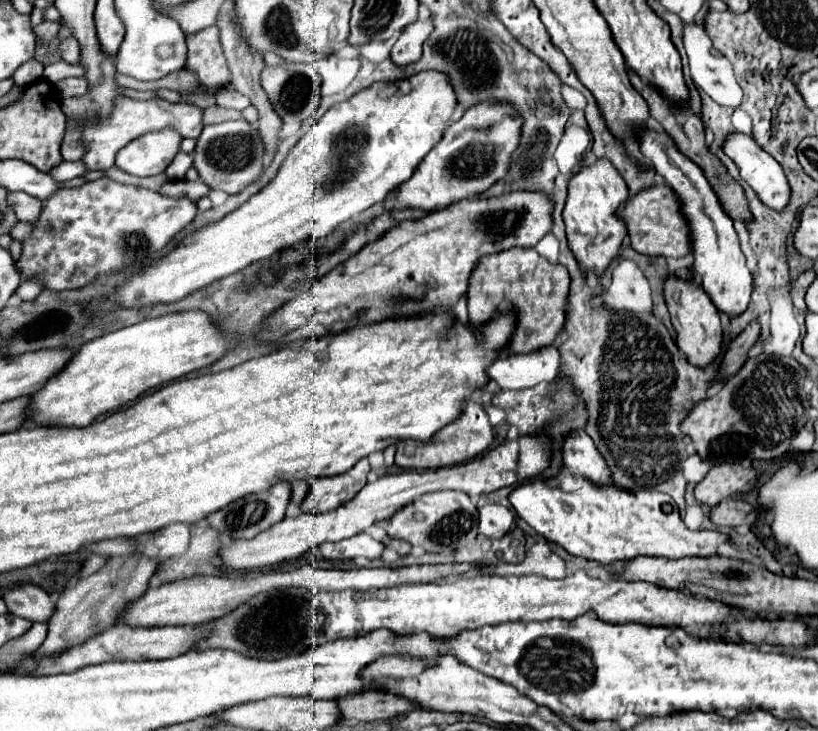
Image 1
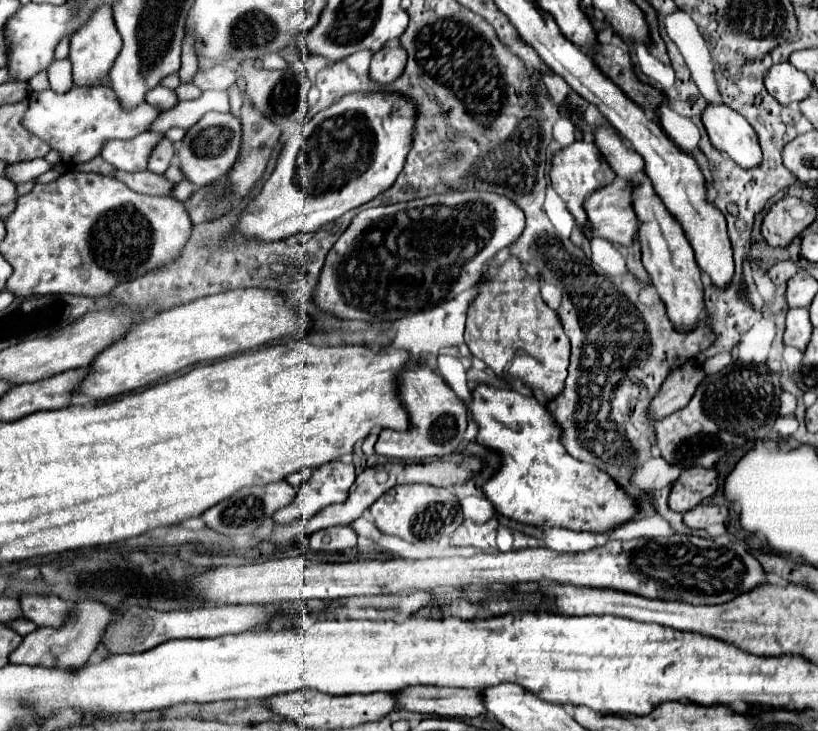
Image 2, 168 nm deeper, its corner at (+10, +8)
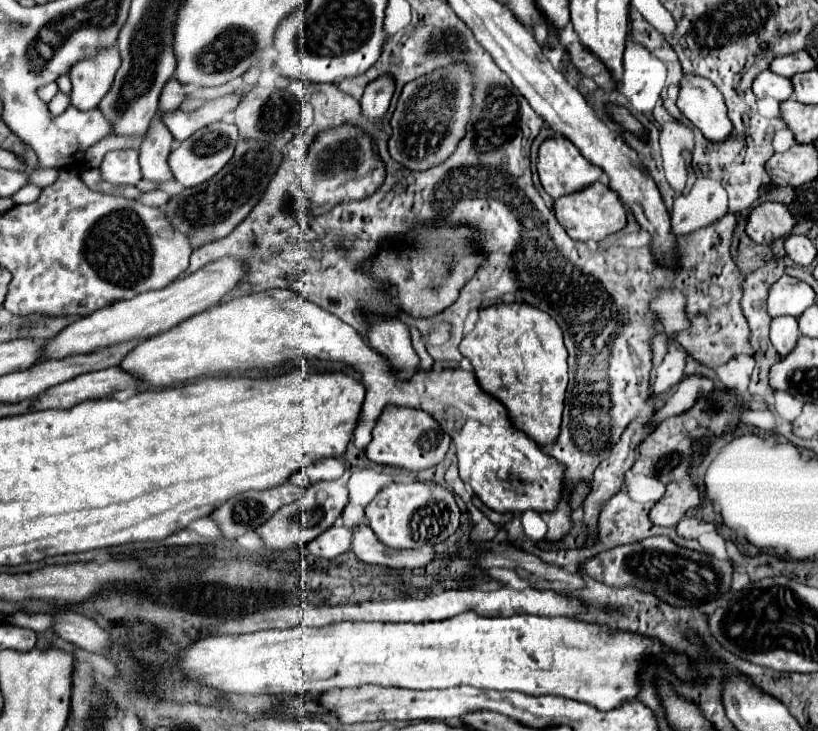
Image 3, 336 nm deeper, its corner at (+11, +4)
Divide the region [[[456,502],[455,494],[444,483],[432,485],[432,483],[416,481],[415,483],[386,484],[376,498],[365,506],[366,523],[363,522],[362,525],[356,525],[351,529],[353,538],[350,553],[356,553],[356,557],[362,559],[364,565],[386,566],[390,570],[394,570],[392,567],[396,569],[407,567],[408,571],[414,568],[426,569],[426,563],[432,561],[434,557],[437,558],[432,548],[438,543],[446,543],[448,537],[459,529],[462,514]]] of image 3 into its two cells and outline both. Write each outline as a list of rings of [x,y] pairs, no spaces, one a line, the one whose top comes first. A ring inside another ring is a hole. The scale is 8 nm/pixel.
[[[397,483],[386,484],[376,498],[365,506],[366,524],[372,529],[383,545],[394,550],[432,550],[438,543],[446,543],[448,537],[459,529],[461,509],[456,504],[455,494],[443,484],[432,483]]]
[[[365,522],[356,525],[353,529],[353,538],[350,553],[356,553],[358,559],[364,561],[362,564],[374,564],[386,566],[390,570],[407,567],[408,571],[414,568],[426,569],[426,563],[437,558],[432,550],[394,550],[383,545]]]

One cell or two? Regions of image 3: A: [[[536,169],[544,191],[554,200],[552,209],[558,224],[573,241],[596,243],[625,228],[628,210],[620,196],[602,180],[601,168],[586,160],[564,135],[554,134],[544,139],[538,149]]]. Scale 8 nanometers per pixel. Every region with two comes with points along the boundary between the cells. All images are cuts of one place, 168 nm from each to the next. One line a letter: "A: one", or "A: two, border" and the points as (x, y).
A: two, border (601, 180), (596, 180), (583, 189), (575, 190), (553, 199)

